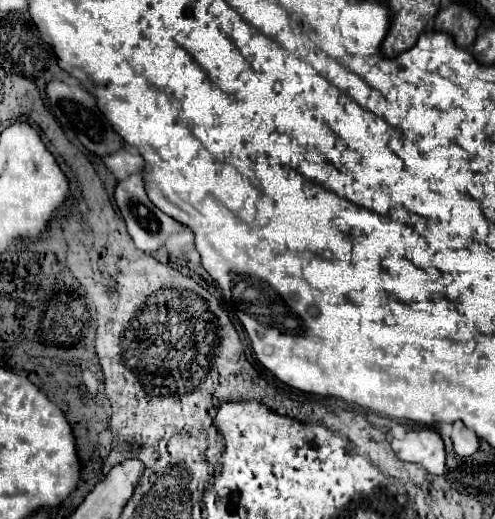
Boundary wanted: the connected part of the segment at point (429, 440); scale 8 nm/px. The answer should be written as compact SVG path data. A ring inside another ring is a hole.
M412 430L402 440L392 440L392 450L404 462L416 462L432 476L442 476L446 466L444 442L434 430Z

